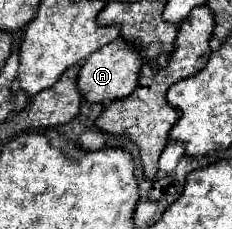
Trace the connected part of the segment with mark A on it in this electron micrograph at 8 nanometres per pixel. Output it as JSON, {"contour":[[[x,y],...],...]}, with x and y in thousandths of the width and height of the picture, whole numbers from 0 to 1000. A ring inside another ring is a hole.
{"contour":[[[500,166],[491,183],[457,192],[448,210],[414,218],[371,253],[371,271],[345,288],[328,376],[371,445],[466,463],[509,428],[543,428],[543,410],[560,410],[586,384],[603,288],[612,253],[595,245],[595,218],[578,218],[534,166]]]}

